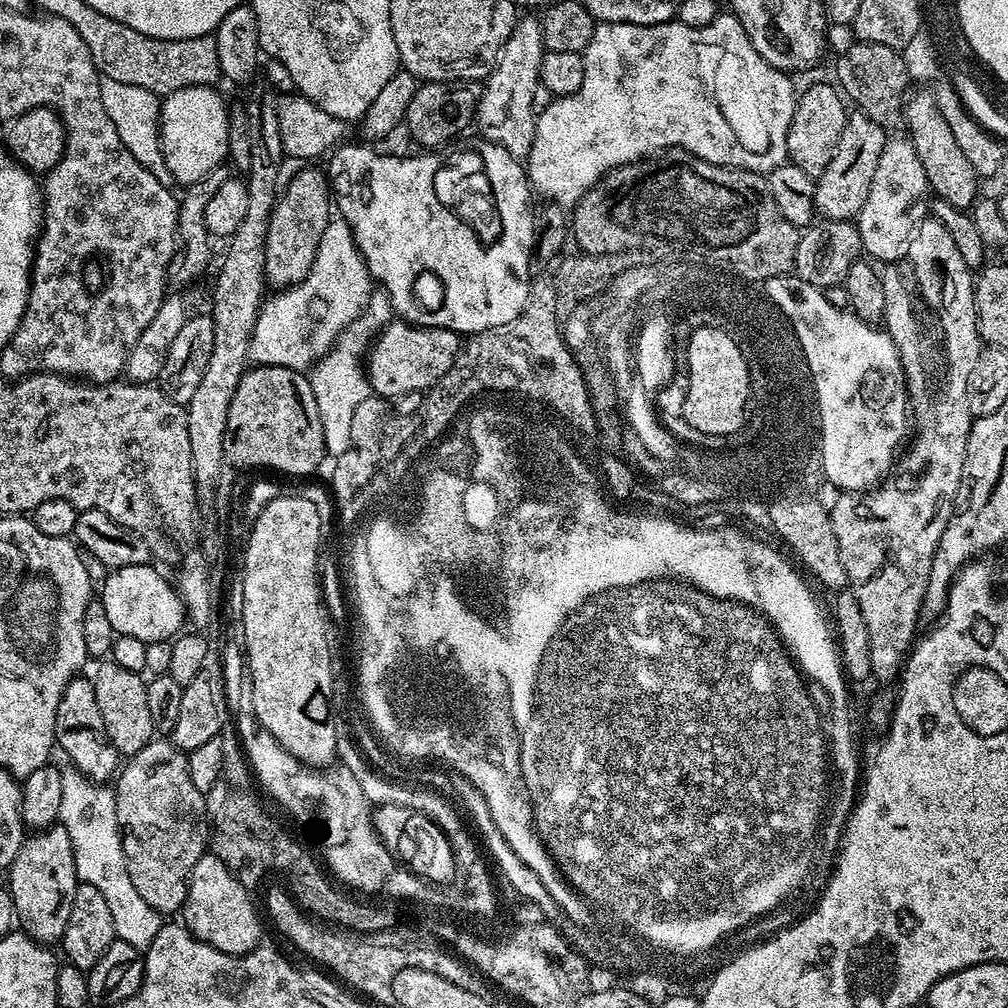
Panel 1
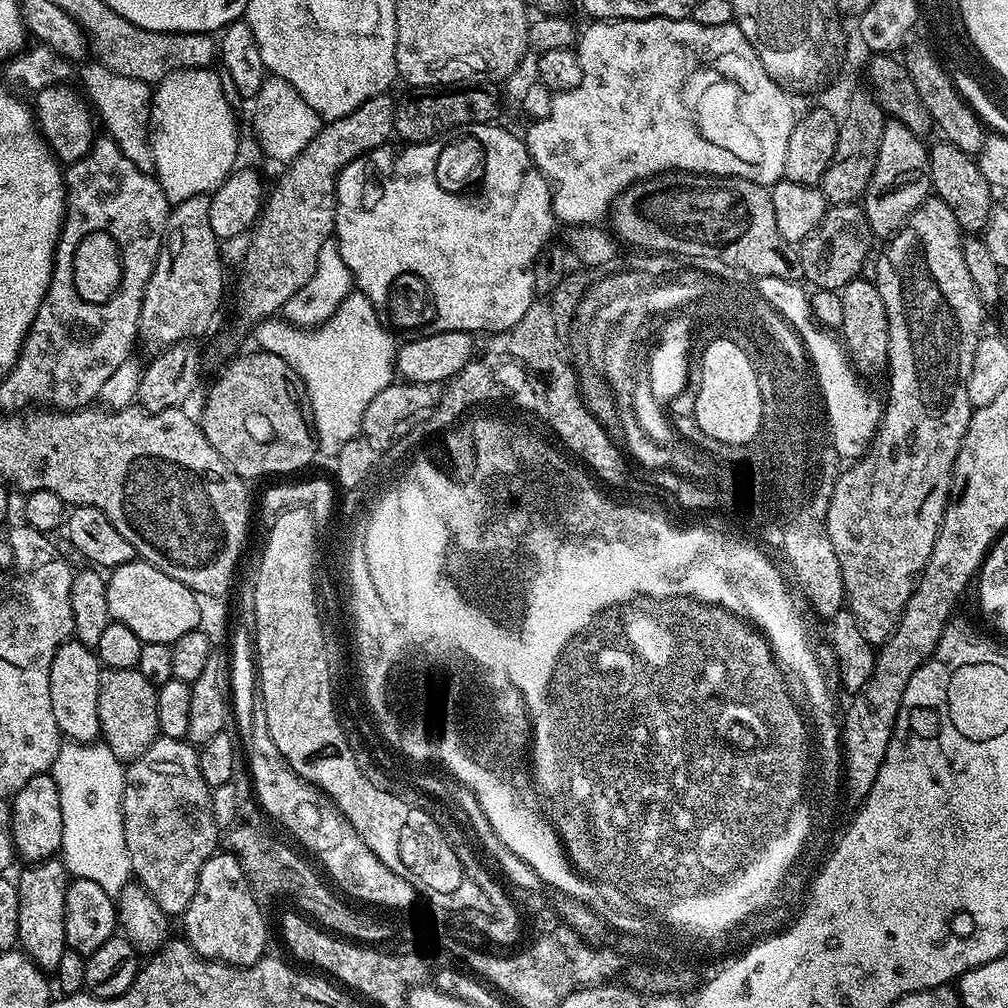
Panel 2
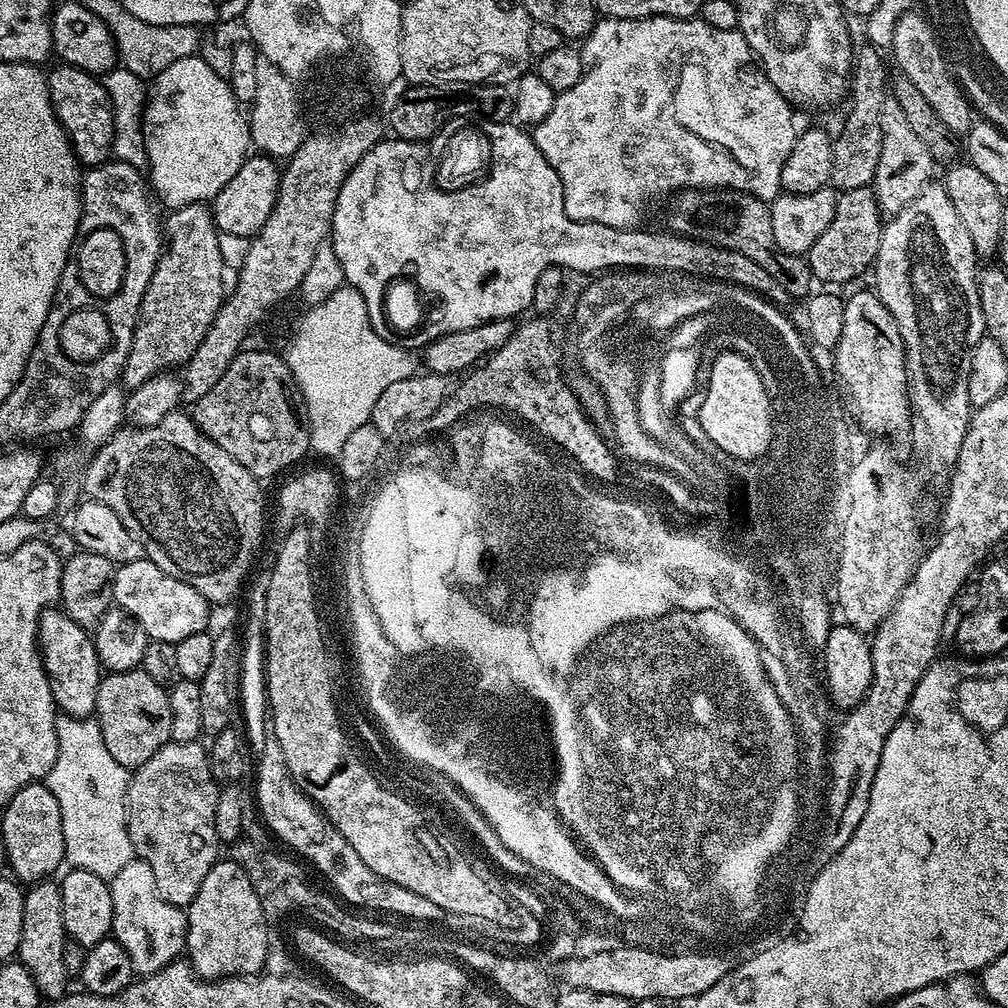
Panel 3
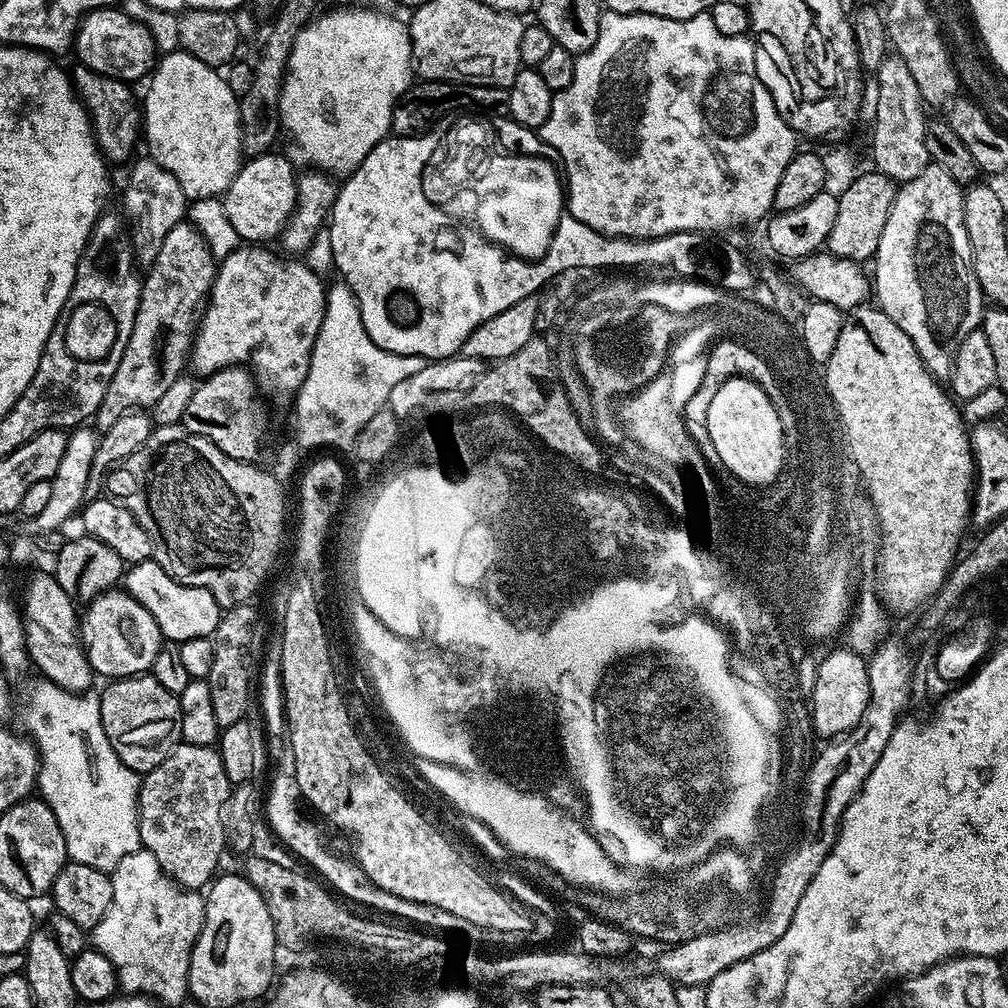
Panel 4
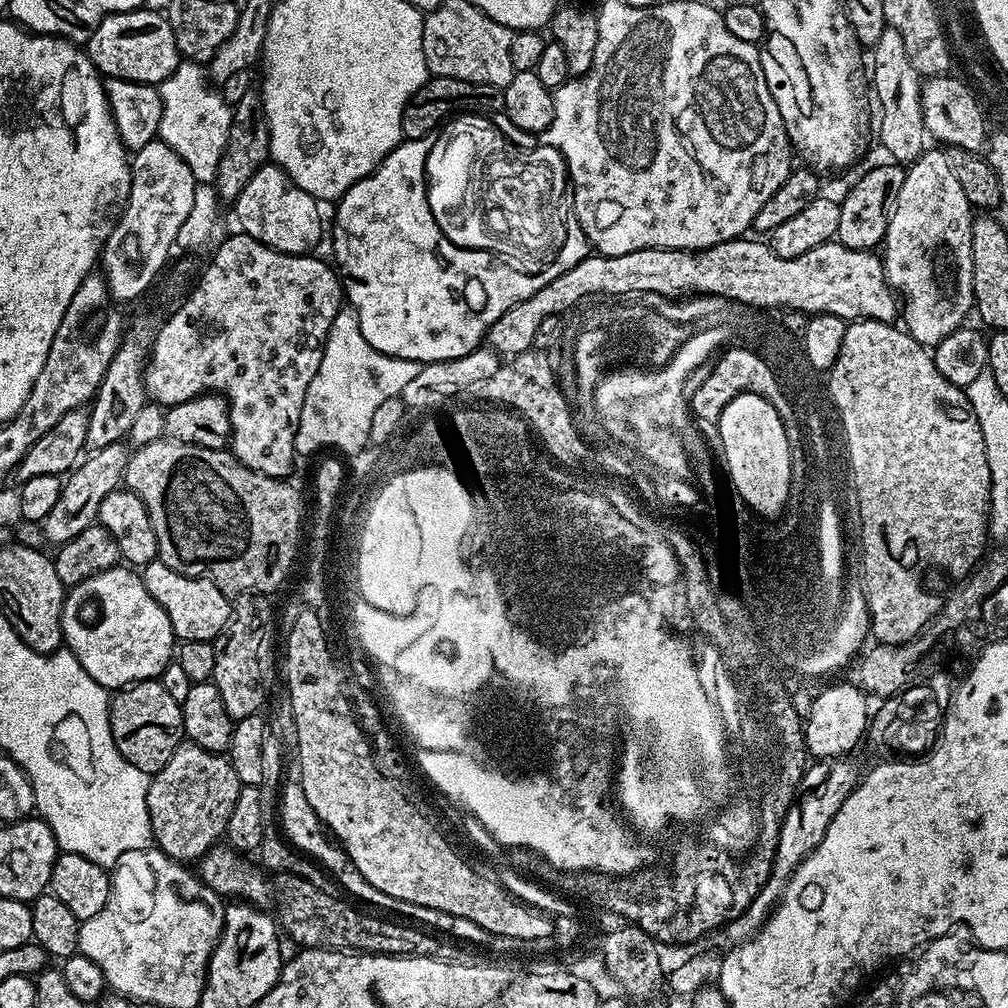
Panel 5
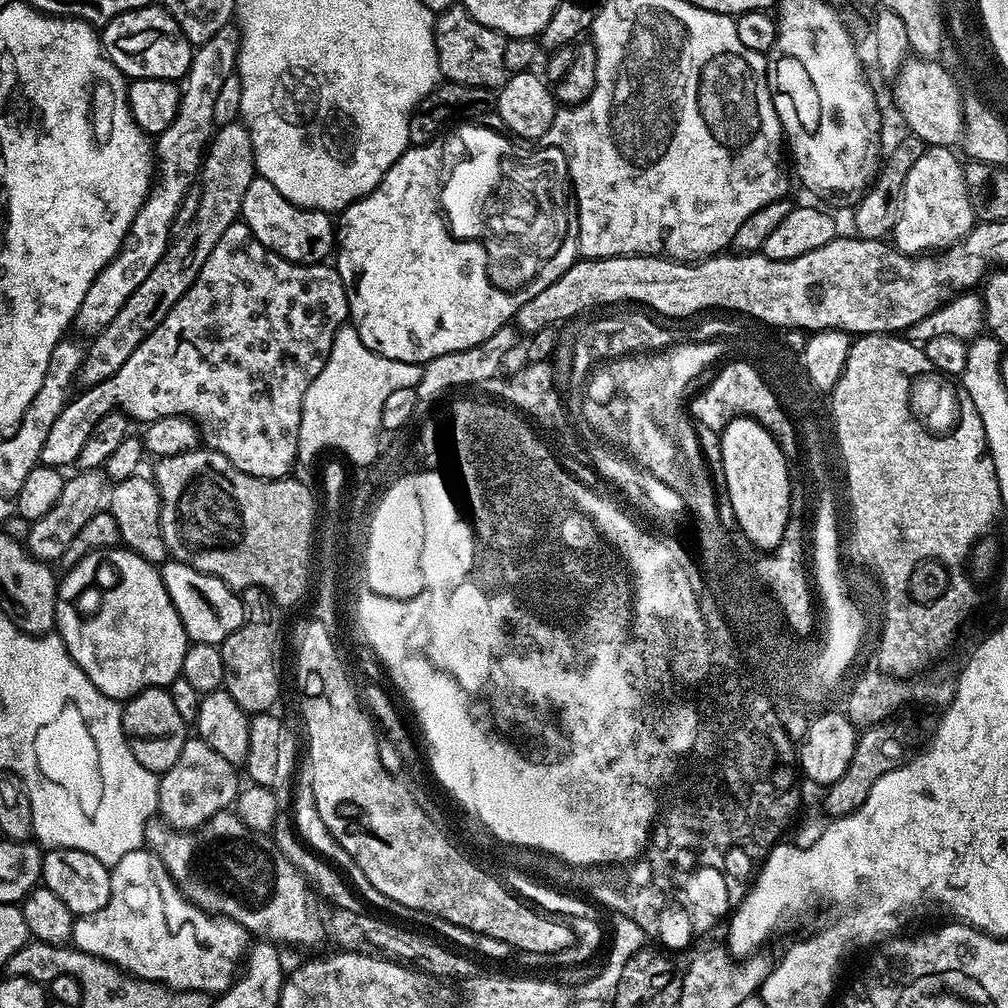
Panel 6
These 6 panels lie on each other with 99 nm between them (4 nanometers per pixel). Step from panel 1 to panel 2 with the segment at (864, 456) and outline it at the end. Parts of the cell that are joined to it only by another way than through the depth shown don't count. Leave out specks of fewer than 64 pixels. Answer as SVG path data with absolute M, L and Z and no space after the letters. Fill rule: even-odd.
M761 276L758 289L761 298L776 312L783 316L793 331L803 341L808 359L814 369L814 375L823 397L823 408L826 413L826 424L830 429L830 439L840 458L848 462L855 461L868 451L876 439L876 429L880 426L882 400L874 393L868 392L863 384L861 373L857 372L839 339L831 331L821 327L813 316L809 293L804 293L805 285L796 280L783 280L773 276ZM801 284L801 285L800 285ZM804 287L804 288L803 288Z

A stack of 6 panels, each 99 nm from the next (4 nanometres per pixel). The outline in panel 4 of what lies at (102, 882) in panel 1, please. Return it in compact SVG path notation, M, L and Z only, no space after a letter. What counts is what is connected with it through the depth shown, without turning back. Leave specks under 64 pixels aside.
M41 679L39 683L33 686L28 696L23 728L40 754L39 795L50 806L50 810L54 810L58 826L62 826L69 861L111 873L118 862L126 858L126 854L134 854L142 848L138 814L141 773L130 770L130 766L123 764L118 754L114 754L110 738L106 738L106 730L102 730L99 695L81 694L54 684L51 680Z

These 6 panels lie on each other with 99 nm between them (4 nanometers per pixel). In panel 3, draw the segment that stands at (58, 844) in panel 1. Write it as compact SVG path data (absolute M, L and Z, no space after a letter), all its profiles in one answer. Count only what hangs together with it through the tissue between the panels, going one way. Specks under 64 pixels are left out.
M46 879L31 885L24 892L22 938L20 939L18 960L30 974L30 978L34 978L41 997L48 1002L59 1000L69 991L70 974L66 970L66 965L62 962L65 939L59 883Z

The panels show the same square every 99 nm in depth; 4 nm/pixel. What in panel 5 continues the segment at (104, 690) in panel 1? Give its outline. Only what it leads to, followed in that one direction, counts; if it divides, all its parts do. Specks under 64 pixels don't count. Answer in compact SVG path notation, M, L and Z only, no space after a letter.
M159 679L143 680L119 689L111 697L108 717L114 746L118 746L122 758L149 774L160 772L185 739L183 707L174 702L174 697L166 691L166 686L160 684Z

